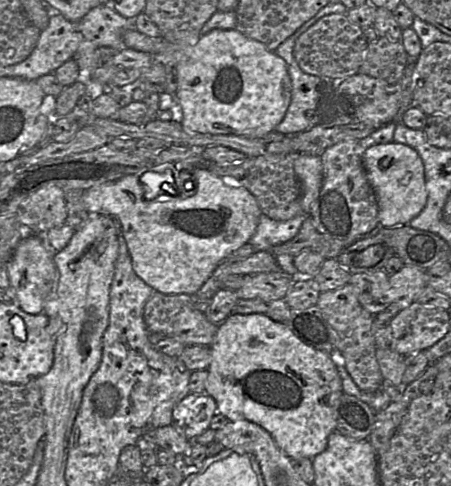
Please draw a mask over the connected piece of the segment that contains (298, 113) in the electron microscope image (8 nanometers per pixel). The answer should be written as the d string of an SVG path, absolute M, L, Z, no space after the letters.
M329 3L328 5L320 9L319 12L313 18L305 22L294 34L288 37L274 50L274 53L281 57L287 64L288 74L290 76L292 85L292 96L290 105L287 109L283 120L276 126L275 131L283 133L284 135L292 135L299 132L307 131L316 125L319 125L317 107L320 101L321 85L318 84L320 84L322 80L311 74L307 74L300 69L298 63L296 62L293 56L294 45L298 37L323 16L333 13L346 14L347 11L348 9L342 3Z

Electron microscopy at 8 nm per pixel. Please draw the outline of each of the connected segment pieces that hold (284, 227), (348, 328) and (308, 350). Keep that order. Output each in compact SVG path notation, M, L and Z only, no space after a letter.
M302 213L287 221L276 221L261 214L256 232L249 240L255 252L267 251L293 239L308 215Z
M347 283L341 288L321 292L316 305L336 332L336 349L344 359L344 366L355 384L365 392L384 389L384 379L376 359L374 315L359 302L353 287Z
M231 313L222 323L218 325L217 332L212 343L209 345L211 362L207 368L208 376L205 382L205 393L212 396L217 404L217 413L224 415L229 421L248 420L258 424L269 432L280 450L290 459L310 458L323 452L328 443L329 435L336 431L337 407L342 396L343 388L337 365L331 354L318 350L303 342L286 323L276 322L267 314L236 314Z

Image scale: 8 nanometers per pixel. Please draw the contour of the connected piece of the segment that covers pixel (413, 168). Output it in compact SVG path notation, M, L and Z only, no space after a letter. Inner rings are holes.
M395 142L373 145L364 151L363 162L368 180L377 196L379 225L408 225L427 202L424 165L417 151Z

